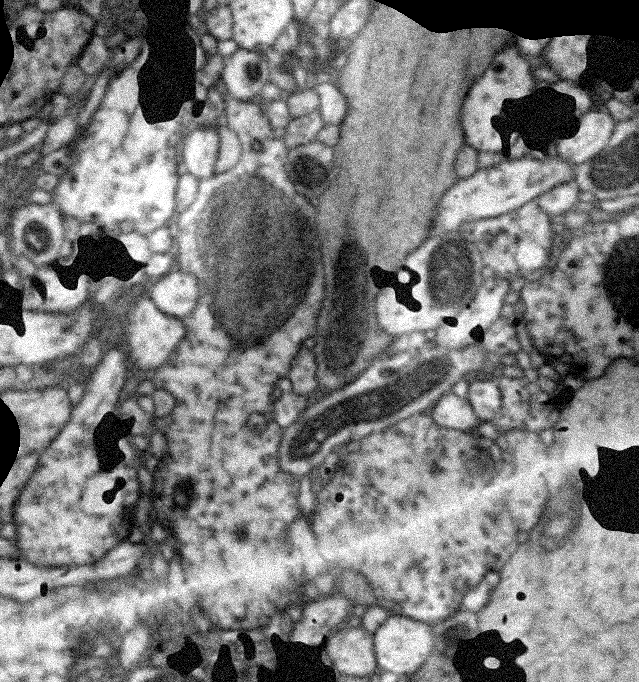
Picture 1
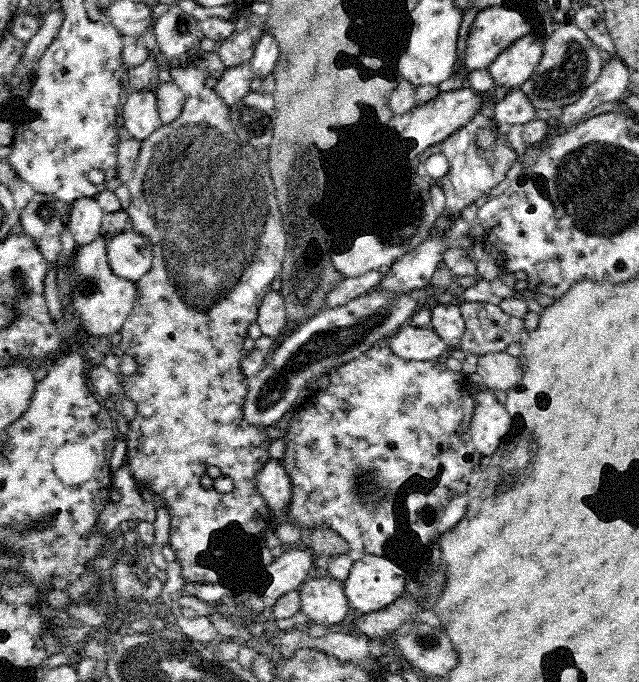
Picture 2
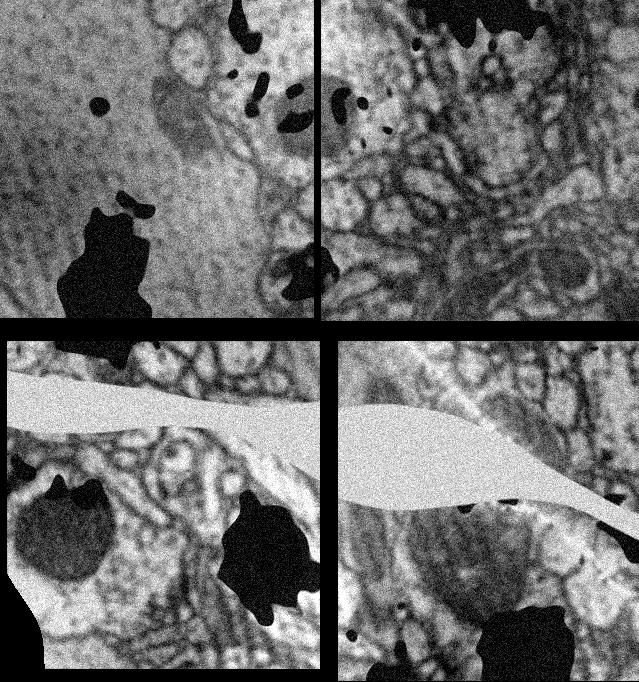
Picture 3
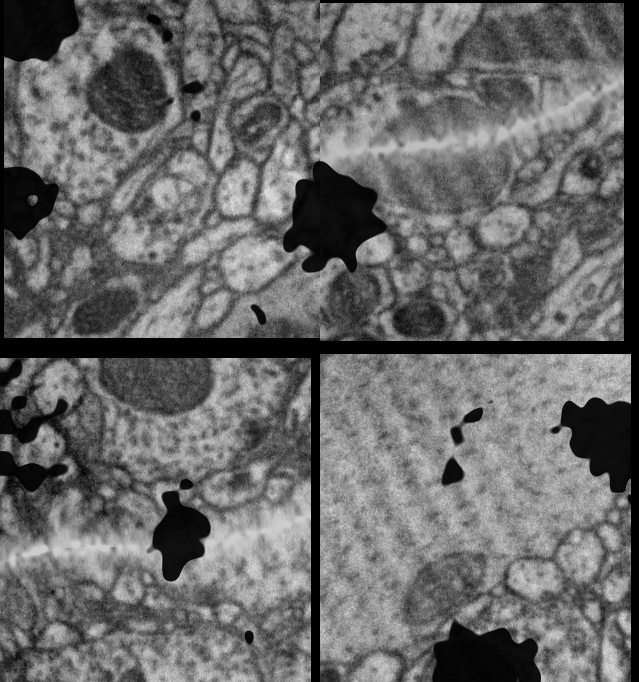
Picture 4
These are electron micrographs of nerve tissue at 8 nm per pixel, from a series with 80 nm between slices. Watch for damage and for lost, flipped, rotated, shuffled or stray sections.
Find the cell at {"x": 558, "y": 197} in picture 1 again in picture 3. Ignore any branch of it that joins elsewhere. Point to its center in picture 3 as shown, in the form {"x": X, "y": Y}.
{"x": 139, "y": 433}

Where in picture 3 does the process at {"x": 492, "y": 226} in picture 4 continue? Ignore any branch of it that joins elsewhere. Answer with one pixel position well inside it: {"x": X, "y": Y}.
{"x": 560, "y": 400}

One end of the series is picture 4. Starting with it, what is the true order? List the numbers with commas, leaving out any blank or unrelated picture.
4, 3, 2, 1

